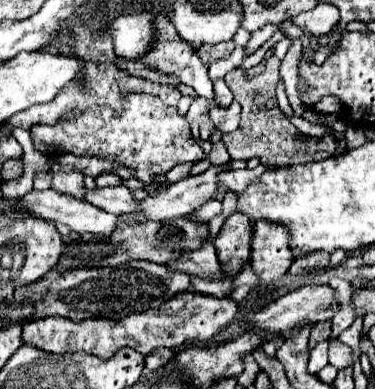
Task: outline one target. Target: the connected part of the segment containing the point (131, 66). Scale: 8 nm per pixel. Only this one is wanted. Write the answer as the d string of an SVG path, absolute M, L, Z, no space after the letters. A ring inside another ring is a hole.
M119 59L115 65L119 69L125 70L133 76L142 77L154 83L173 85L181 92L183 96L190 96L194 99L198 98L196 91L193 88L184 85L174 75L164 74L153 70L143 63L127 61L124 59Z

